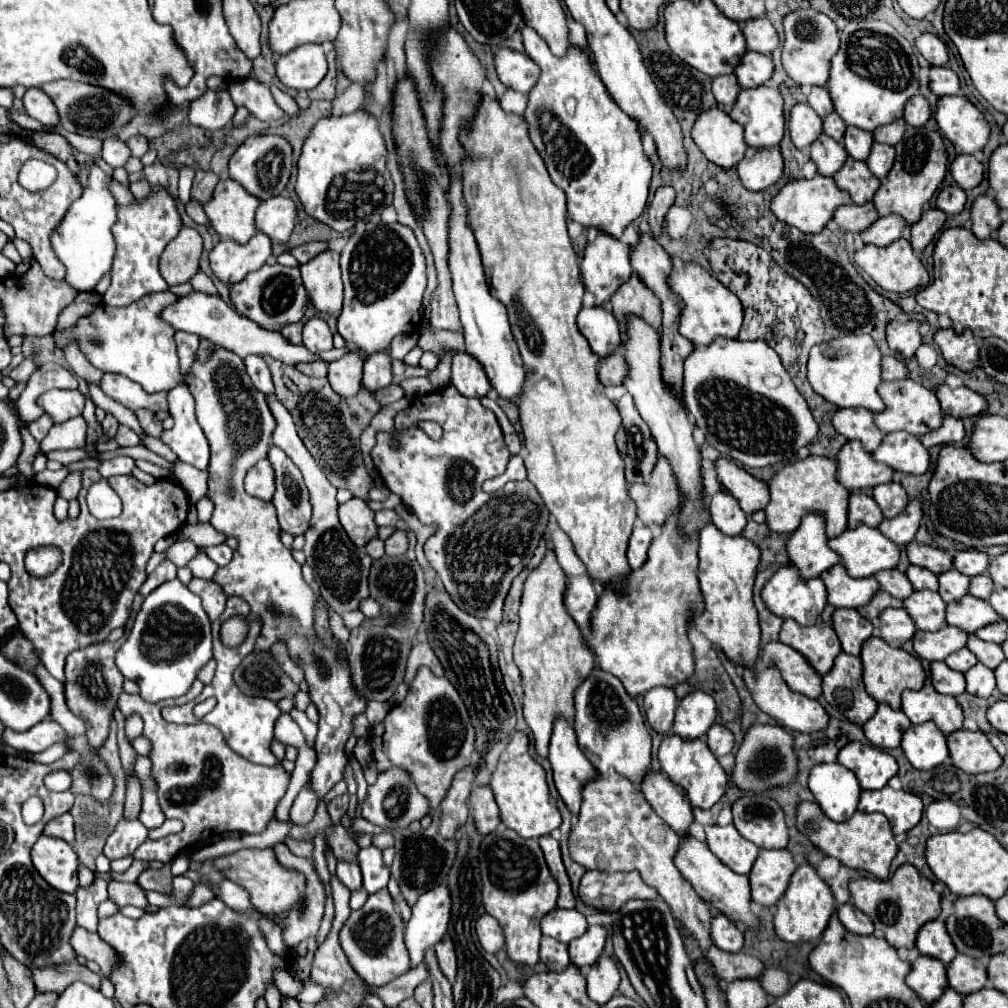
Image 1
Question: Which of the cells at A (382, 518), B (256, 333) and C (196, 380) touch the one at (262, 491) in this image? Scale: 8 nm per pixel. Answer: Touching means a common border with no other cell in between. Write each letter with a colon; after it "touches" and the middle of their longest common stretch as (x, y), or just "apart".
A: apart
B: apart
C: touches (244, 483)

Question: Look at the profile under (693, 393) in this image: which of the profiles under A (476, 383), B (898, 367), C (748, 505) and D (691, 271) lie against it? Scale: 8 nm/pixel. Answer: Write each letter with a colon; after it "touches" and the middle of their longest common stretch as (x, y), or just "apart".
A: apart
B: apart
C: touches (734, 461)
D: touches (713, 340)

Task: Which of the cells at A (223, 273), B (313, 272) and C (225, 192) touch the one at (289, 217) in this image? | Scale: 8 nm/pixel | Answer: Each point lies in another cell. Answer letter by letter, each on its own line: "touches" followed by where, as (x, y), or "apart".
A: touches (267, 236)
B: apart
C: touches (254, 217)

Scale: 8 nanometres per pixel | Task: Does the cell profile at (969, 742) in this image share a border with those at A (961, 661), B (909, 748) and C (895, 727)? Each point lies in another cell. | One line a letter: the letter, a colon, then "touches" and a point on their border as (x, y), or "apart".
A: apart
B: touches (947, 747)
C: apart

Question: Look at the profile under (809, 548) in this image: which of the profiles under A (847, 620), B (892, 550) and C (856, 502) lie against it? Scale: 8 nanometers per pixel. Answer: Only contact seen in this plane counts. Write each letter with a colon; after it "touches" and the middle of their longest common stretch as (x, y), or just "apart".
A: apart
B: touches (834, 550)
C: apart

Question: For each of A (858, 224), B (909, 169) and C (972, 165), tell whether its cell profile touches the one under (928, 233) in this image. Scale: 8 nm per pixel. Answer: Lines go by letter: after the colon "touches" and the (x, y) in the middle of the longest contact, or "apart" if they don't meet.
A: apart
B: touches (920, 216)
C: apart

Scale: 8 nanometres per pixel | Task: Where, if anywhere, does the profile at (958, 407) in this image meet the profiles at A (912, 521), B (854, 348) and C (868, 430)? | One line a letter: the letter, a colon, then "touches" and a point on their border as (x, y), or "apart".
A: apart
B: apart
C: apart

